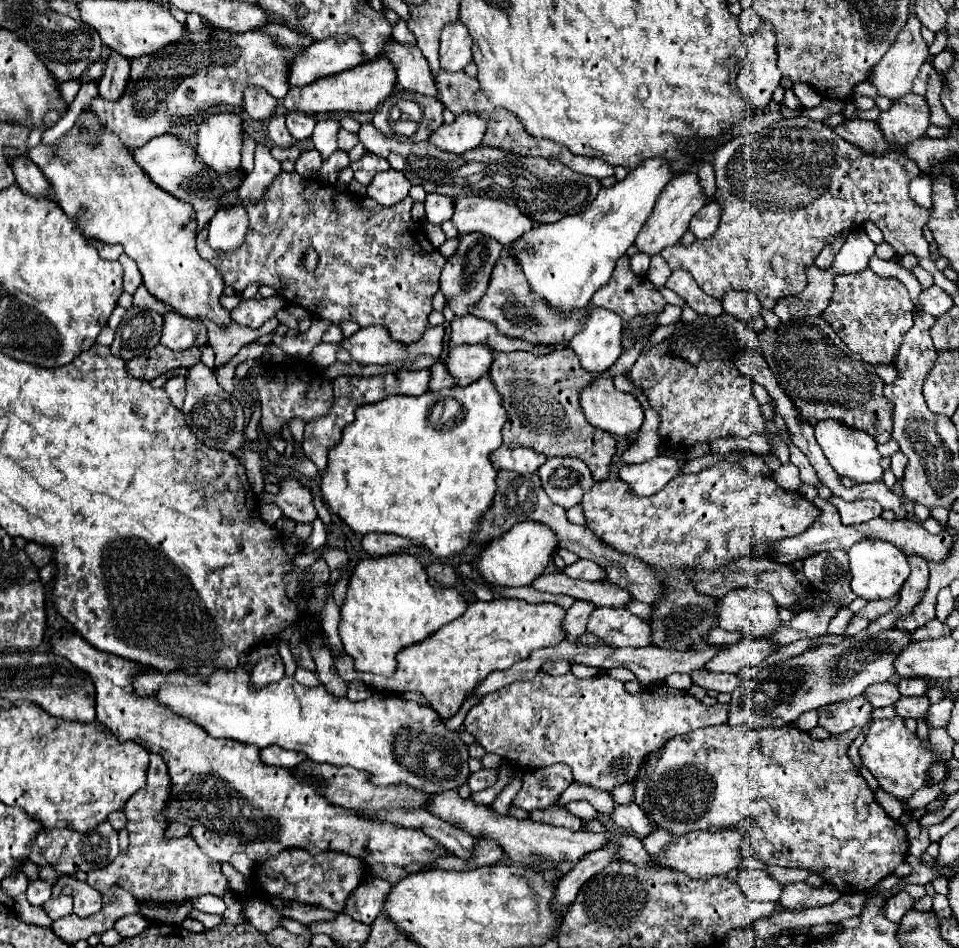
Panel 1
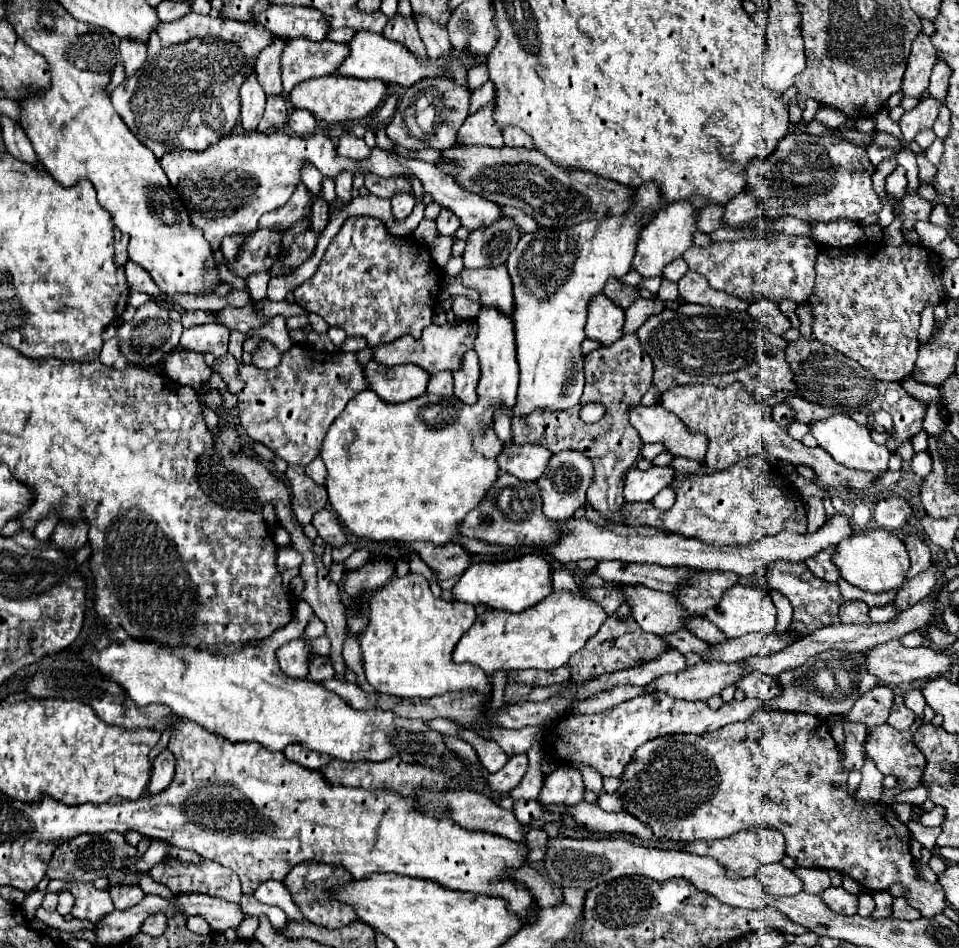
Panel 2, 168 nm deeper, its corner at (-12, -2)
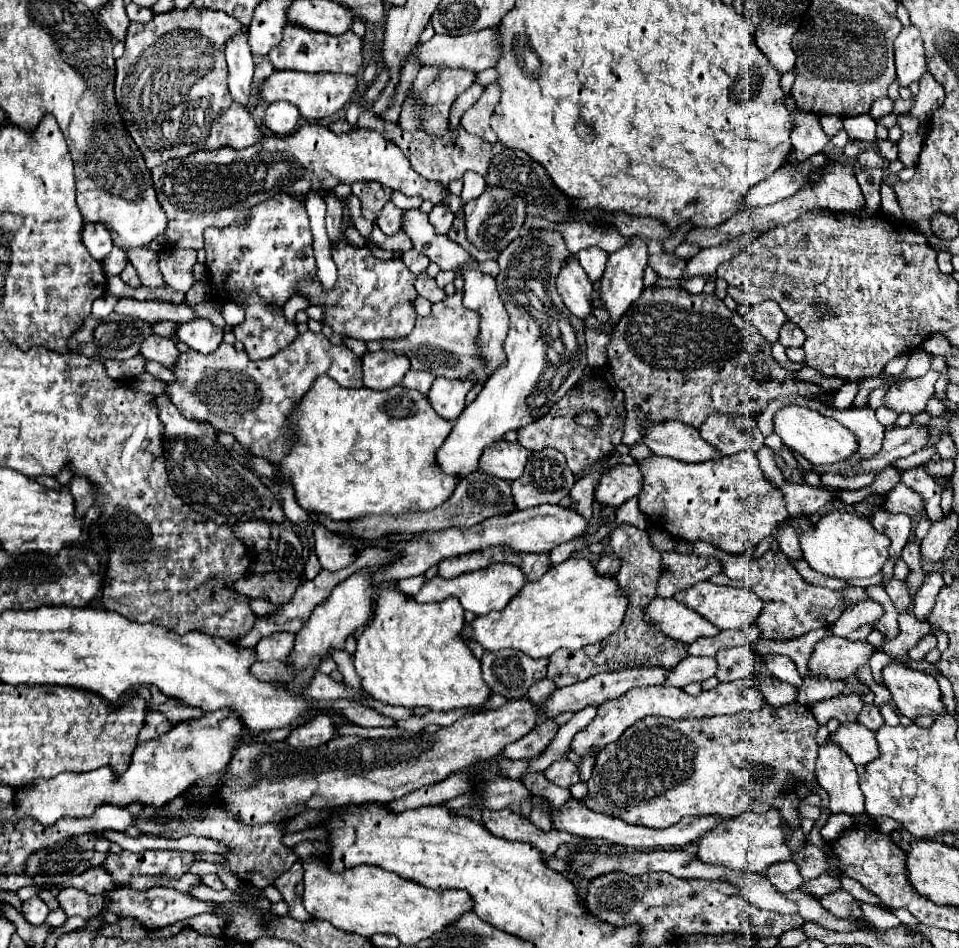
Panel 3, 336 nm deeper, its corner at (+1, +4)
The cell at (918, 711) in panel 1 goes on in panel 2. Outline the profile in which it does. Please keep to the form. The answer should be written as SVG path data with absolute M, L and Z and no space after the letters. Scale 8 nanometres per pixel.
M896 704L890 712L890 718L888 718L888 724L892 724L896 730L906 730L914 724L916 720L916 714L906 708L906 704Z

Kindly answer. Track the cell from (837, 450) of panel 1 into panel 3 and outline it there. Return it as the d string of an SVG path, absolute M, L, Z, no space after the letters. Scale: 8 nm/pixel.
M783 406L775 412L773 416L773 432L781 438L781 442L795 450L797 454L801 454L807 462L811 464L833 464L839 460L849 458L849 454L853 454L857 450L857 438L845 428L841 426L837 420L827 418L815 410L809 408L801 408L801 406Z

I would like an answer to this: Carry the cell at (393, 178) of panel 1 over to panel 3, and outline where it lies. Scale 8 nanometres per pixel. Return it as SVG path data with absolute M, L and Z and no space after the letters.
M387 202L387 206L383 208L379 220L377 220L377 226L381 228L381 232L385 236L393 236L395 232L399 232L399 222L401 222L401 210L393 204L393 202Z

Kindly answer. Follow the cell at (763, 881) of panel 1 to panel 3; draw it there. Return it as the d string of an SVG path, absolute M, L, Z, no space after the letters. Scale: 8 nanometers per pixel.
M779 862L775 866L769 866L769 870L765 874L767 874L769 882L781 892L791 892L803 884L799 866L795 862Z

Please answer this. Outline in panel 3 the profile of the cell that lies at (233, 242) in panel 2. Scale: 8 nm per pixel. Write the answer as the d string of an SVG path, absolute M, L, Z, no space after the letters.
M277 194L277 196L273 196L273 198L269 198L269 200L261 202L261 204L255 204L255 206L249 210L243 228L207 228L207 230L205 230L207 270L209 270L209 274L211 274L211 276L209 276L209 288L215 290L215 292L211 292L211 298L215 298L215 300L223 298L223 300L229 300L229 302L235 302L235 304L245 306L245 320L235 328L235 334L237 334L237 340L241 340L241 342L245 344L245 352L249 354L251 360L271 358L273 354L285 350L285 348L287 348L287 346L289 346L289 344L299 336L299 332L297 332L297 324L295 324L295 322L287 322L285 316L283 316L283 312L275 312L273 308L275 308L275 306L281 306L281 308L283 308L283 304L285 304L291 296L297 294L297 284L299 284L299 282L303 282L303 280L313 280L313 278L315 278L315 274L317 274L317 266L315 266L313 246L311 246L311 242L313 242L313 238L311 238L311 228L309 228L309 218L307 218L305 206L303 206L301 202L297 202L291 194Z

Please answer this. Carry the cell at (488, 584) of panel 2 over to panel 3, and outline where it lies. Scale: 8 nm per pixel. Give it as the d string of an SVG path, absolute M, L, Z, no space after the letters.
M495 564L495 566L485 568L485 570L465 572L465 574L457 576L457 578L451 578L451 580L435 576L435 578L427 580L423 584L423 588L411 598L417 600L417 602L443 602L449 596L457 596L465 610L469 610L469 612L473 612L477 616L483 616L483 614L487 614L491 610L503 610L507 606L507 602L517 594L517 590L523 588L525 582L527 580L523 578L523 572L517 566Z

